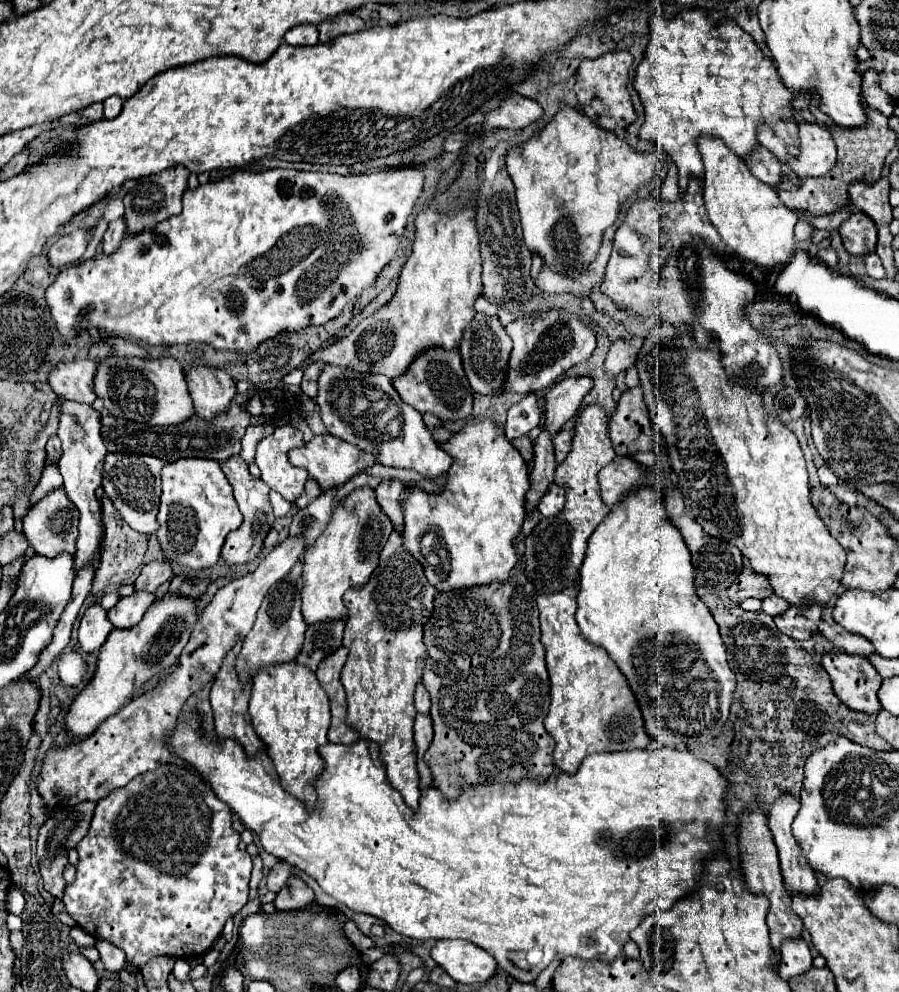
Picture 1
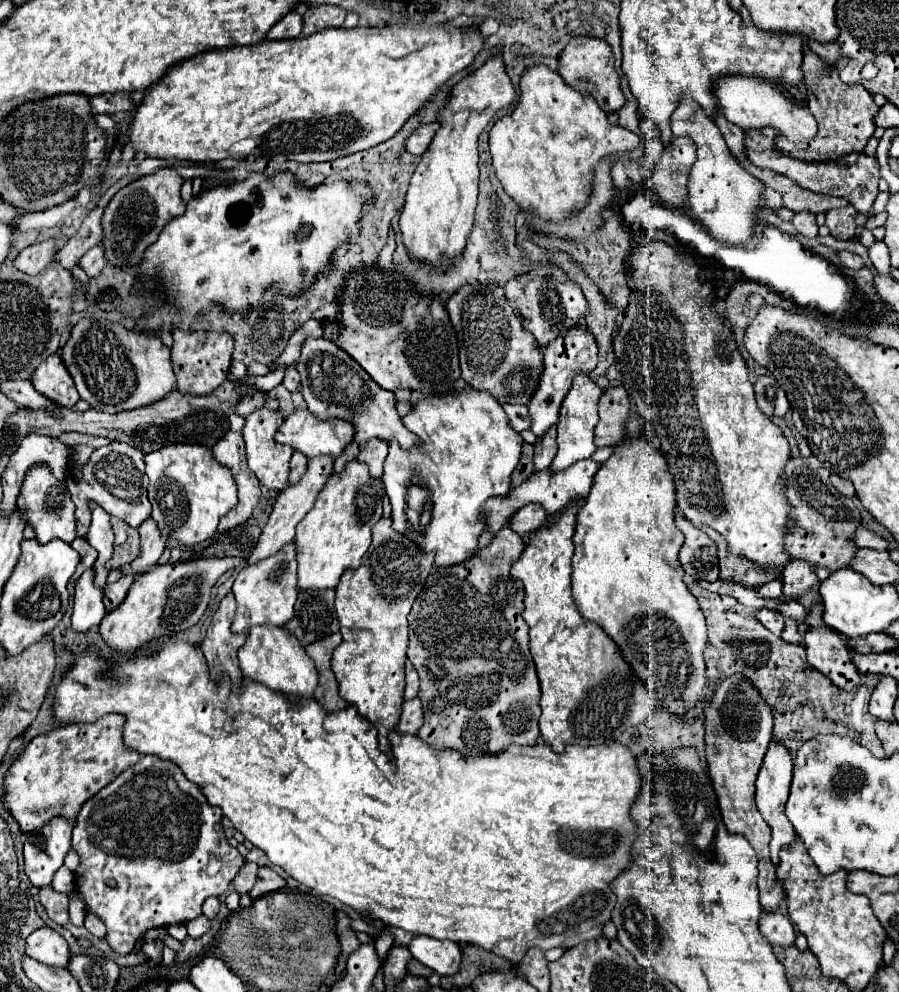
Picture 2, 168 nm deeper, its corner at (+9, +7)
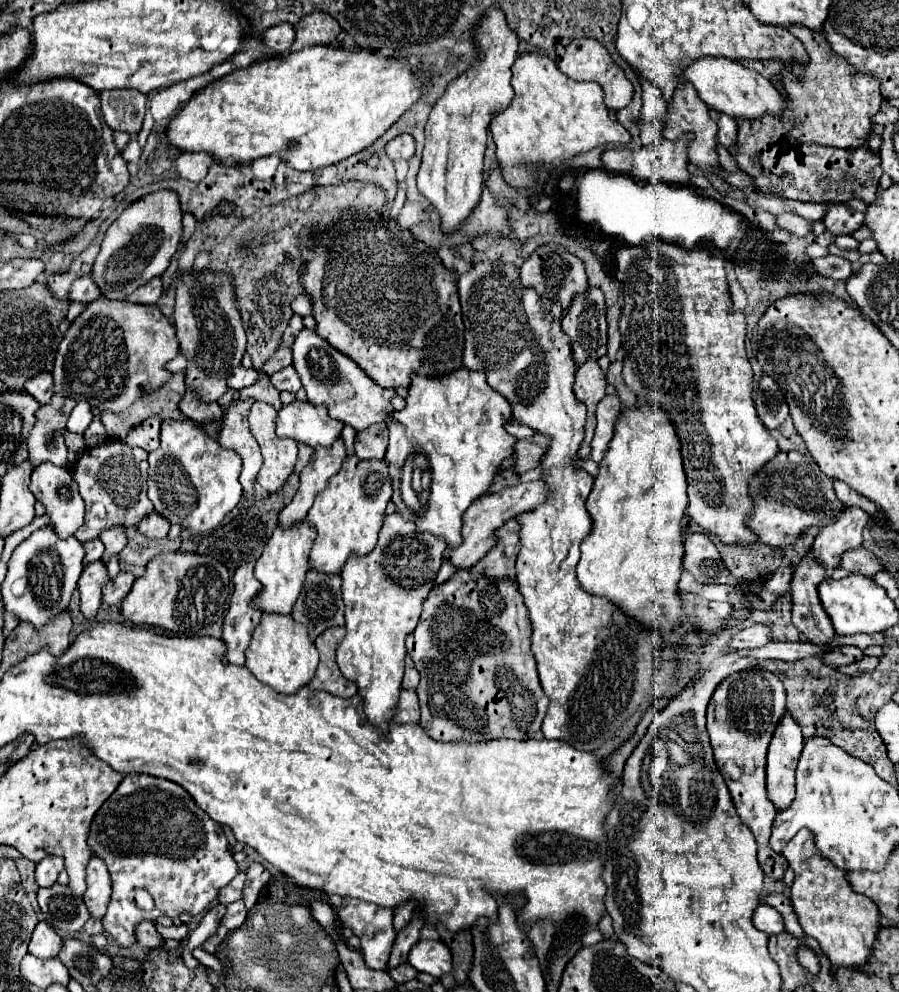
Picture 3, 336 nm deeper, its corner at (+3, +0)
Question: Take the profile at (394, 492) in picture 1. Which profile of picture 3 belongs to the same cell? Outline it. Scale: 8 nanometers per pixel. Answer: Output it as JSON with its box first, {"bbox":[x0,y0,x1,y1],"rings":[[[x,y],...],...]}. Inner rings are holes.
{"bbox":[356,422,388,460],"rings":[[[380,422],[364,430],[364,434],[356,434],[356,456],[360,460],[382,460],[388,448],[388,426]]]}

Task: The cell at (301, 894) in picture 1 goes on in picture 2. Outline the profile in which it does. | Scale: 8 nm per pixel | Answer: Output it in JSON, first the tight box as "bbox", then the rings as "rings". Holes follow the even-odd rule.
{"bbox":[250,867,286,899],"rings":[[[260,867],[260,869],[258,869],[258,879],[256,879],[256,885],[252,887],[250,897],[252,897],[252,899],[256,899],[256,897],[266,895],[266,893],[270,893],[270,891],[282,889],[284,885],[286,885],[286,881],[284,881],[278,873],[274,873],[270,867]]]}

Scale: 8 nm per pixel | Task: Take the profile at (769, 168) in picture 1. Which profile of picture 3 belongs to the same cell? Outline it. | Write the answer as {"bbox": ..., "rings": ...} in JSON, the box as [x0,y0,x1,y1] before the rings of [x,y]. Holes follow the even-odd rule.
{"bbox":[710,112,738,148],"rings":[[[710,112],[712,118],[716,120],[718,124],[718,142],[726,148],[734,146],[734,140],[736,140],[736,132],[738,132],[738,126],[736,126],[736,120],[732,120],[730,116],[722,114],[722,112]]]}

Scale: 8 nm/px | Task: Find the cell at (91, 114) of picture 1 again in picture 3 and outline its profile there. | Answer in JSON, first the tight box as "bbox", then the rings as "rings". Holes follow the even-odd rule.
{"bbox":[100,90,146,134],"rings":[[[108,90],[108,92],[100,94],[100,100],[102,100],[102,116],[112,130],[124,130],[128,134],[140,132],[144,120],[144,108],[146,108],[144,94],[140,94],[136,90]]]}

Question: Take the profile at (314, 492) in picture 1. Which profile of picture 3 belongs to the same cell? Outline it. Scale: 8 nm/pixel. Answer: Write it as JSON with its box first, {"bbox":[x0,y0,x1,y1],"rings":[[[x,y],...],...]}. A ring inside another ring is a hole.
{"bbox":[294,446,314,474],"rings":[[[298,446],[298,448],[300,448],[300,452],[298,452],[296,468],[294,468],[294,472],[296,472],[296,474],[300,474],[300,472],[304,470],[304,466],[310,462],[310,458],[312,458],[312,454],[314,454],[314,450],[312,450],[312,448],[308,448],[308,446]]]}

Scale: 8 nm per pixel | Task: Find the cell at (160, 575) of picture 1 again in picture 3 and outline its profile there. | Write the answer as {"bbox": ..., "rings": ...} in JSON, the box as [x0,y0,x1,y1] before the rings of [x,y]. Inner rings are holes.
{"bbox":[138,512,170,540],"rings":[[[152,512],[144,522],[140,522],[138,530],[152,538],[152,540],[160,540],[160,538],[166,538],[168,536],[168,530],[170,530],[170,522],[166,518],[160,518],[160,514]]]}

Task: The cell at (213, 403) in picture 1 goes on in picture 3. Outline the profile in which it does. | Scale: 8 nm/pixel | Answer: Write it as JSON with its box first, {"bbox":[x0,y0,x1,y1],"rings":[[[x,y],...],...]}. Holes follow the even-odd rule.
{"bbox":[174,272,246,402],"rings":[[[188,272],[178,280],[174,326],[180,340],[180,352],[190,362],[186,366],[186,386],[194,390],[202,402],[218,402],[228,390],[228,378],[246,350],[246,332],[238,314],[238,304],[230,278],[224,274]]]}

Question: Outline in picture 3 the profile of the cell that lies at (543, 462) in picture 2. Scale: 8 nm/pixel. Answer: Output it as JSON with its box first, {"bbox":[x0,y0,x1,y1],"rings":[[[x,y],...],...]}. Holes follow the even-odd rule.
{"bbox":[516,434,550,472],"rings":[[[536,434],[536,438],[528,438],[528,440],[518,440],[516,442],[516,470],[528,472],[540,466],[540,460],[544,456],[544,452],[548,450],[548,442],[550,438],[544,434]]]}

